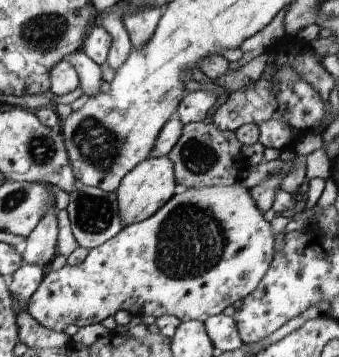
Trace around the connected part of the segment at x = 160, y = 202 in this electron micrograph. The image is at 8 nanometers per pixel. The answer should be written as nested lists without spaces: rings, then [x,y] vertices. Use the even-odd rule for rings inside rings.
[[[148,156],[129,171],[116,188],[117,208],[123,228],[152,217],[169,199],[176,187],[173,161],[168,156]]]

